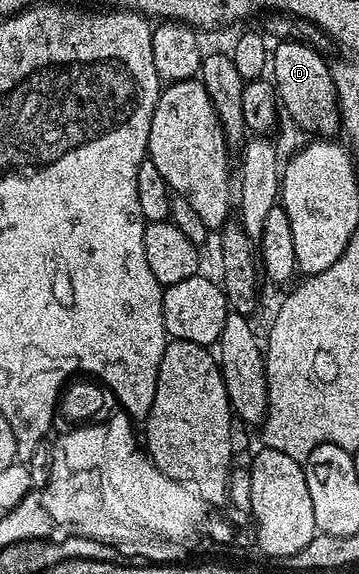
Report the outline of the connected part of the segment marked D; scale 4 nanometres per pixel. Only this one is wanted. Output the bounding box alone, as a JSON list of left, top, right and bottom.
[269,41,341,137]

